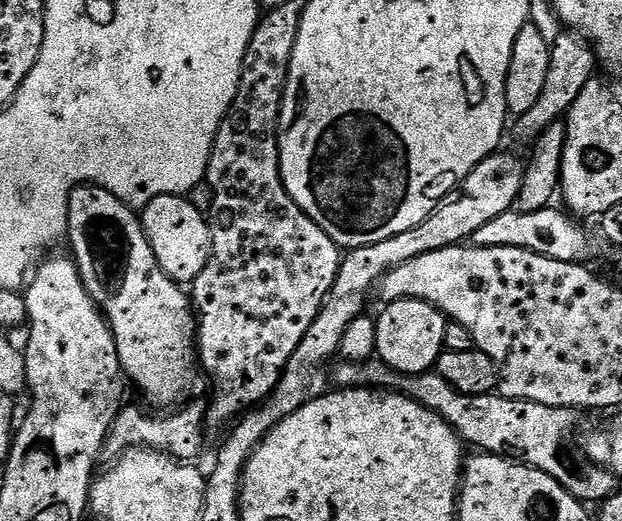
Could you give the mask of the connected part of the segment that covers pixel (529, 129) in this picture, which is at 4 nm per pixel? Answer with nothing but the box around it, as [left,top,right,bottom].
[511,31,599,143]

